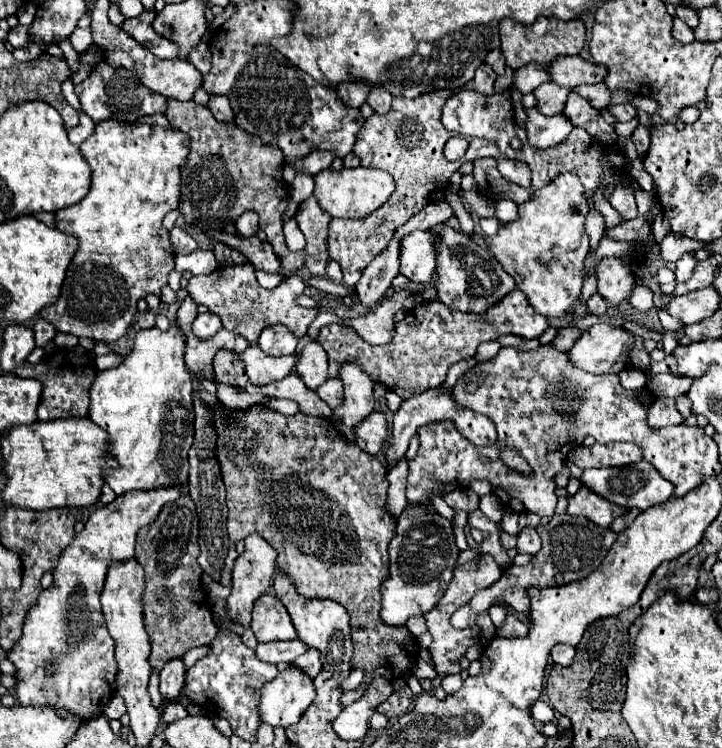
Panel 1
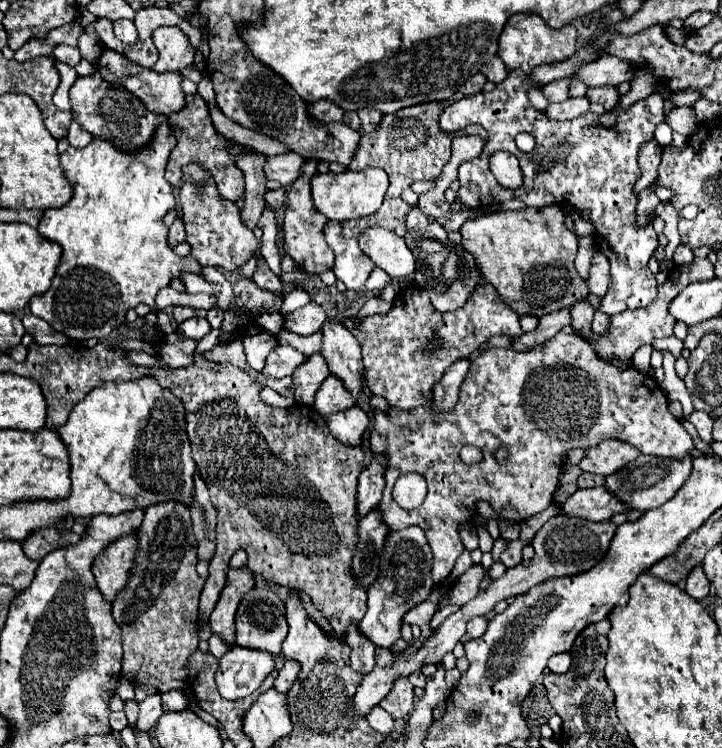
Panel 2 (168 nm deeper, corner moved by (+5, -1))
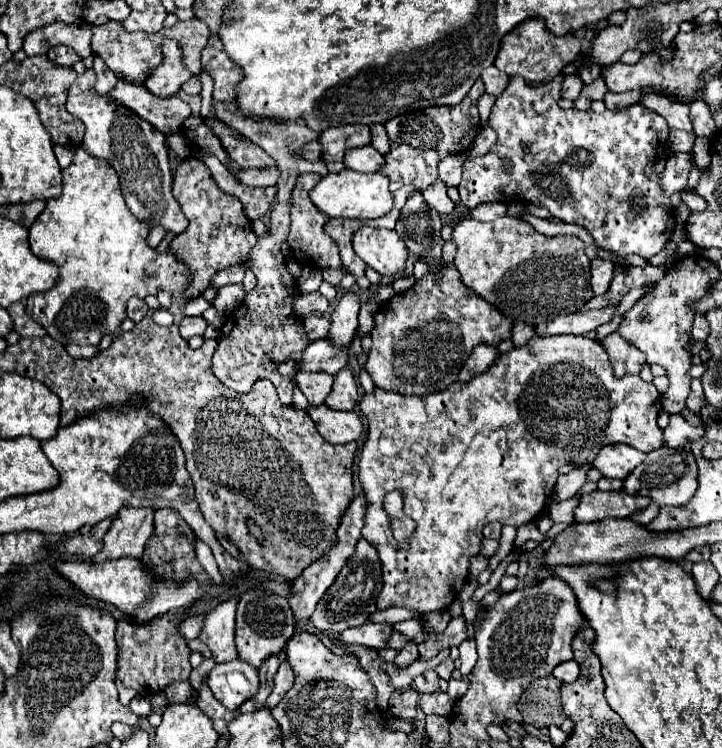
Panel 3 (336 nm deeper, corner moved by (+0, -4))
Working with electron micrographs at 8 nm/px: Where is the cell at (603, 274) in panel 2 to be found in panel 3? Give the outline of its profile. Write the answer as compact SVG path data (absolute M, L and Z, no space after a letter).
M595 257L591 261L591 289L593 289L595 295L607 293L609 283L613 279L613 269L615 269L615 265L609 259Z

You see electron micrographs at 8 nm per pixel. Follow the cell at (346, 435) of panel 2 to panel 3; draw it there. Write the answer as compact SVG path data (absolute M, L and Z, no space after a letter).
M319 405L311 407L307 413L313 419L319 435L333 445L357 441L363 433L363 423L355 411L335 411L327 405Z

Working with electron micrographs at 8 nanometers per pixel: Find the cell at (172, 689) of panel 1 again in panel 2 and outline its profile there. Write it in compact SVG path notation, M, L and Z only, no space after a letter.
M156 692L148 696L144 702L140 702L140 716L136 726L144 732L150 732L160 716L162 716L162 700L160 700L160 692Z

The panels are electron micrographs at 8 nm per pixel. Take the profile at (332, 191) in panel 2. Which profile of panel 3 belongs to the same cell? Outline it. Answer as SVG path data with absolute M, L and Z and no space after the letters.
M343 169L341 173L325 175L311 191L313 205L319 207L329 217L349 217L349 219L377 219L393 209L393 195L389 191L389 179L383 173L355 173Z

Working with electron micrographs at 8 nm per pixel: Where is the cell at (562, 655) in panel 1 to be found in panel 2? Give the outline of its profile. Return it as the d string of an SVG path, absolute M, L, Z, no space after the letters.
M556 654L556 656L552 656L550 660L548 660L548 668L550 668L550 672L556 672L556 674L564 674L564 672L568 672L568 668L570 668L570 654Z

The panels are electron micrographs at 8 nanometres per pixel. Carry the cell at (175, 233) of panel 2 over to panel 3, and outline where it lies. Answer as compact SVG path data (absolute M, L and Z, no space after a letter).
M87 69L71 85L67 99L69 113L79 117L87 127L81 147L89 155L109 161L109 165L117 171L121 191L135 219L141 219L141 223L149 223L151 227L163 225L165 231L171 231L175 235L183 233L187 229L187 219L177 199L171 195L173 177L169 171L165 135L151 127L151 123L133 115L129 109L115 107L107 95L97 95L93 89L93 81L95 71Z

